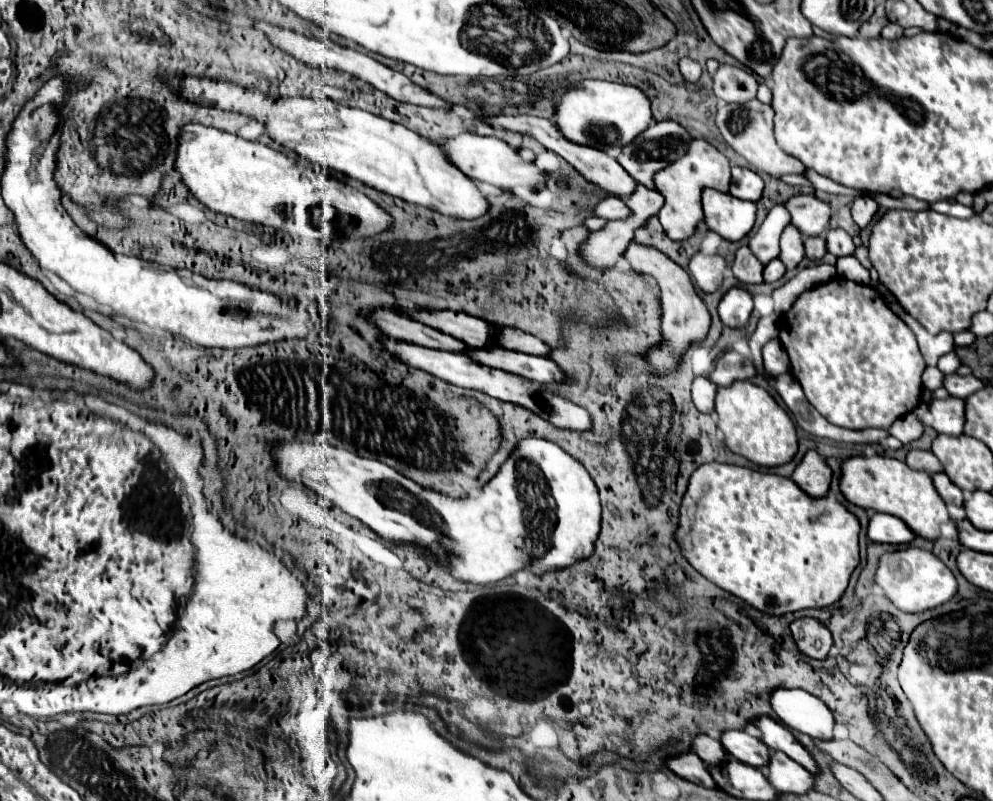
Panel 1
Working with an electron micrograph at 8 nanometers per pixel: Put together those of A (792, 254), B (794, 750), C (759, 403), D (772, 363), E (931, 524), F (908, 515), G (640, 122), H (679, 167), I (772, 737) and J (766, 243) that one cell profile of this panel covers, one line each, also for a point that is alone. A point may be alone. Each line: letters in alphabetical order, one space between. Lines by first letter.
A
B I
C
D
E F
G
H
J

